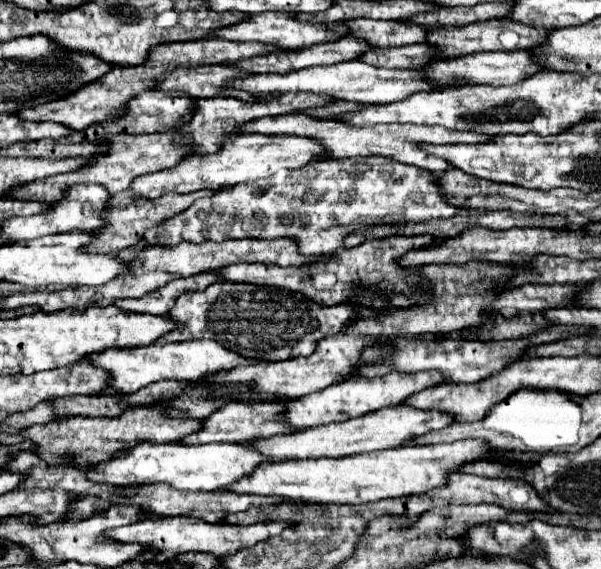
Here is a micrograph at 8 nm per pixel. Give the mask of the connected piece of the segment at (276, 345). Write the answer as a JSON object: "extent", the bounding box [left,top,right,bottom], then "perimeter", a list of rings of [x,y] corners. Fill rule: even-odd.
{"extent":[165,281,357,361],"perimeter":[[[219,281],[201,293],[183,293],[169,315],[183,327],[167,333],[165,341],[211,339],[229,351],[249,359],[259,357],[261,361],[309,357],[317,341],[339,333],[357,319],[357,311],[351,305],[325,307],[303,293],[233,281]]]}

